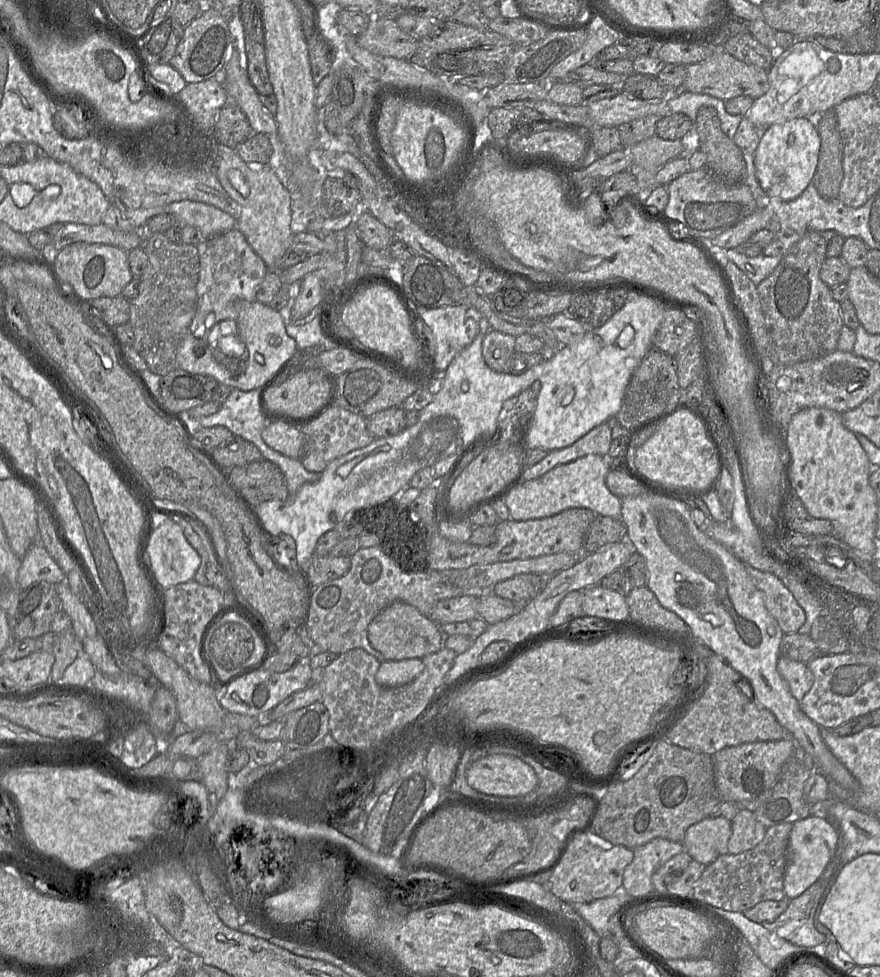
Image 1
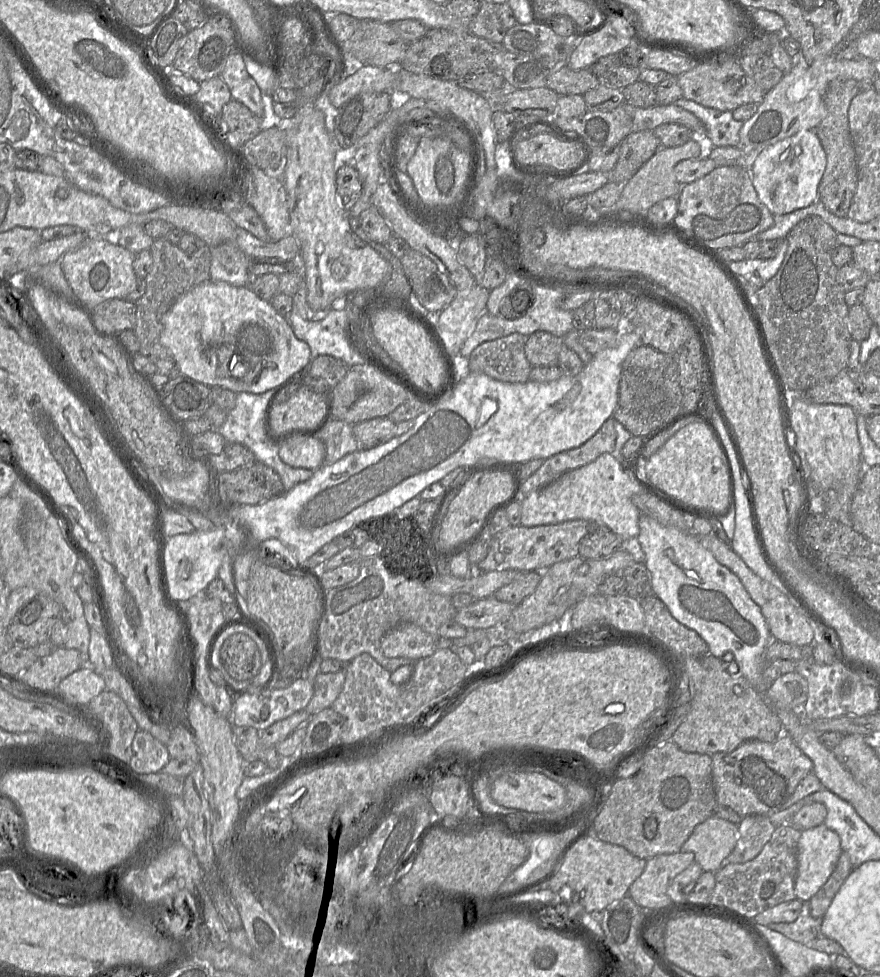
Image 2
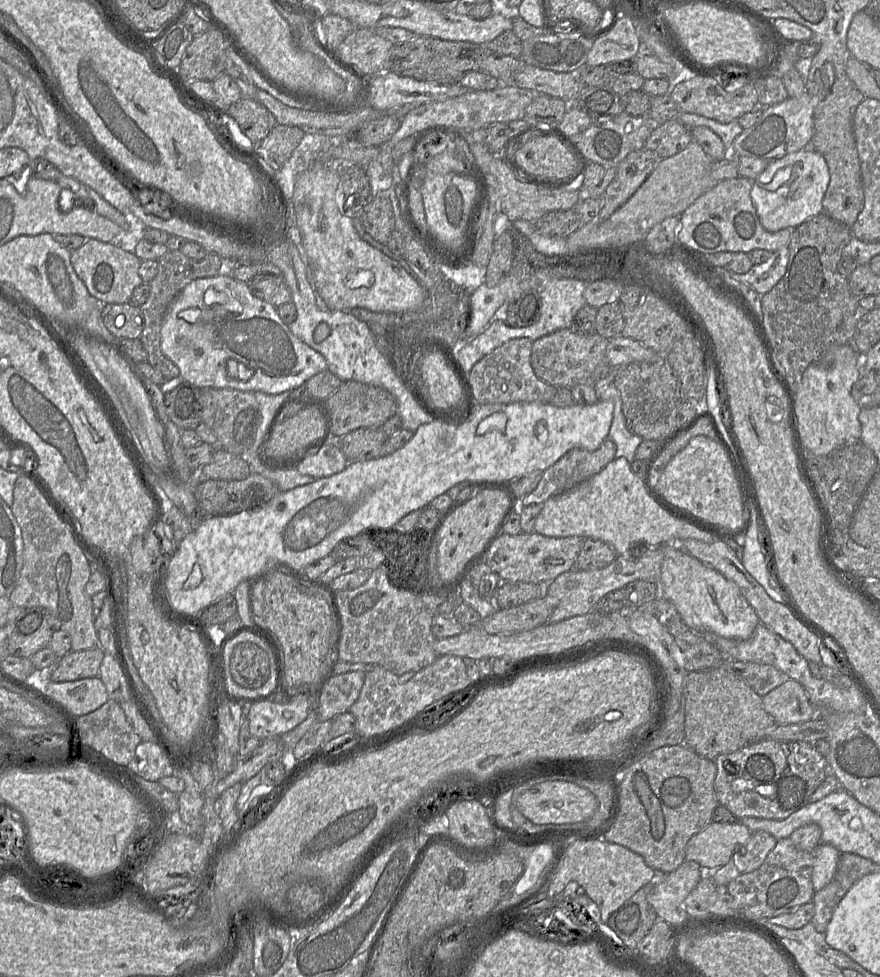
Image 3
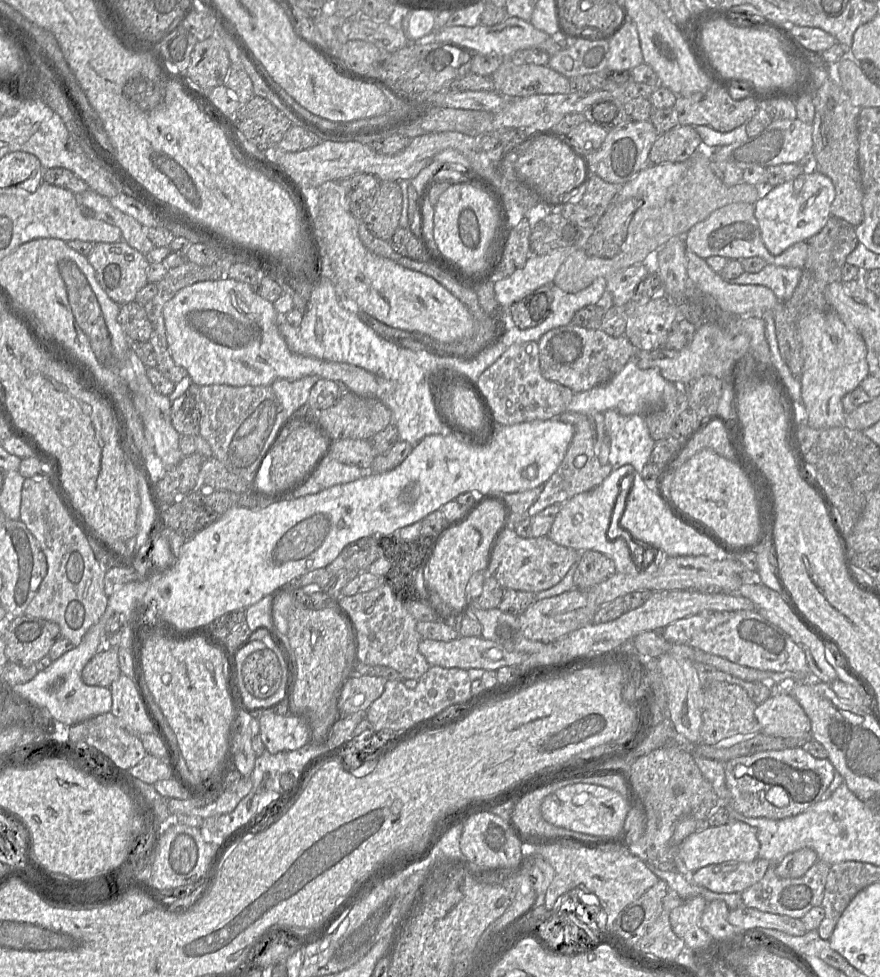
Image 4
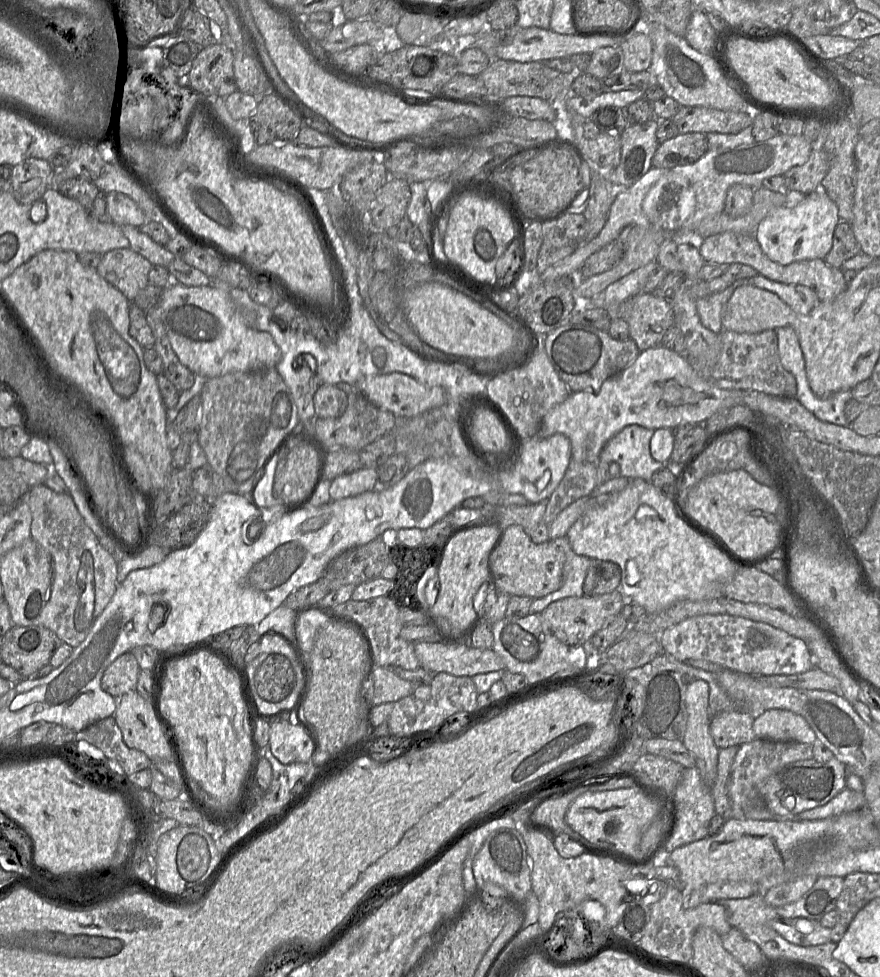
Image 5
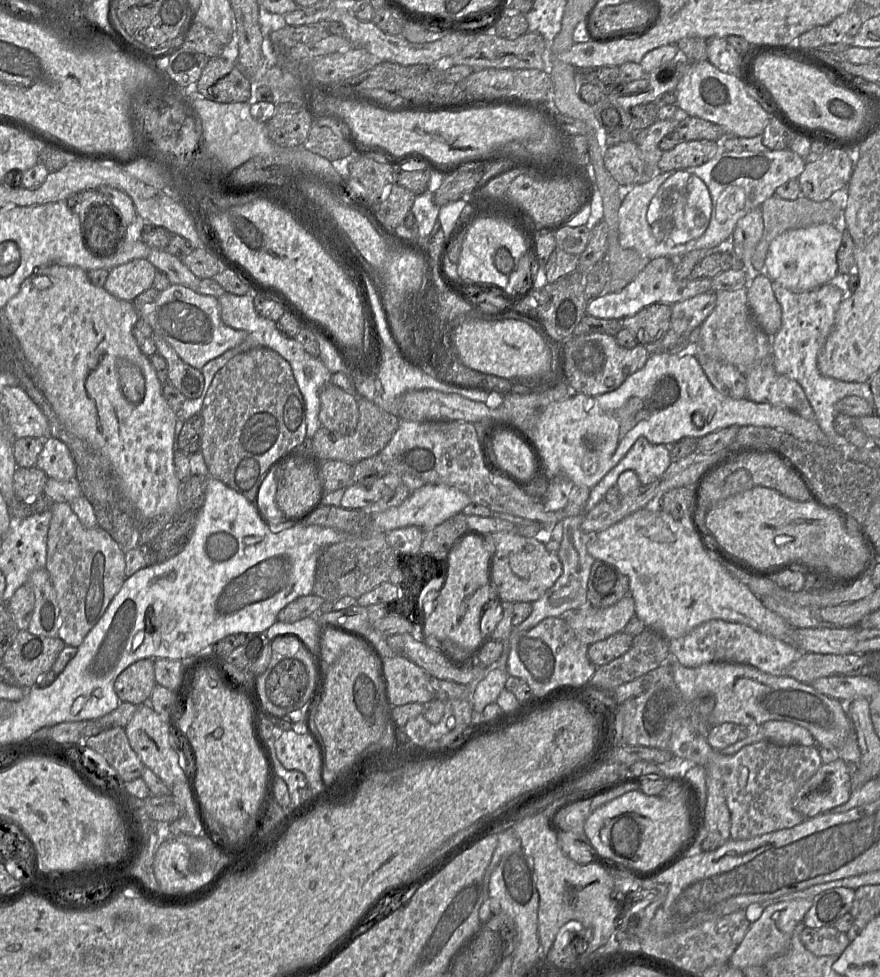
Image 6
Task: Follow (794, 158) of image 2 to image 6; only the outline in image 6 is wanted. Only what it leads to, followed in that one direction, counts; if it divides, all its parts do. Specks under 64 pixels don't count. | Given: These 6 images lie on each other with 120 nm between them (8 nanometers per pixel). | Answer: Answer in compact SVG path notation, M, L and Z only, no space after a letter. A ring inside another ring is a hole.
M830 224L786 231L769 245L765 275L773 284L793 292L811 291L830 284L838 274L837 252L841 240L842 233Z

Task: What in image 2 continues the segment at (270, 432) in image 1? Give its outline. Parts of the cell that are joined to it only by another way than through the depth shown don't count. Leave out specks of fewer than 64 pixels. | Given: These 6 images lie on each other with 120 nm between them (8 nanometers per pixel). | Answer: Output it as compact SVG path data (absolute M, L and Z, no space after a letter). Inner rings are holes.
M296 437L278 446L278 454L287 465L312 471L323 465L325 446L317 437Z

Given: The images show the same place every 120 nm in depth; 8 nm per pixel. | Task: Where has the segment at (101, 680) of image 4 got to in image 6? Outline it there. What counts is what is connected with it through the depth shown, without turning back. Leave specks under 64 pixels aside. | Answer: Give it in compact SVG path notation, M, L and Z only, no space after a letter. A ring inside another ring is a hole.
M141 659L123 670L114 683L120 702L140 706L148 703L157 684L154 672L154 659Z

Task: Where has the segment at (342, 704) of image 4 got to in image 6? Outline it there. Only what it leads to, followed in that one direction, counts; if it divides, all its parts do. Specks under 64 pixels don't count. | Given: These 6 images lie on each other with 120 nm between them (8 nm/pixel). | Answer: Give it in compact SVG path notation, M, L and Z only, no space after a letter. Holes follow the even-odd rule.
M405 655L384 658L382 675L392 707L408 703L425 704L435 698L429 683L431 676Z

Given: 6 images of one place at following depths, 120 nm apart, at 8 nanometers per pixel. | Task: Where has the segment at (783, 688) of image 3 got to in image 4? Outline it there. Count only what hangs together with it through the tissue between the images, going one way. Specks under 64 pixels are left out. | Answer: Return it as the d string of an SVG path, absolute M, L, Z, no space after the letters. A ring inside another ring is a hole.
M775 691L756 707L761 732L776 737L812 736L811 721L801 705L786 691Z

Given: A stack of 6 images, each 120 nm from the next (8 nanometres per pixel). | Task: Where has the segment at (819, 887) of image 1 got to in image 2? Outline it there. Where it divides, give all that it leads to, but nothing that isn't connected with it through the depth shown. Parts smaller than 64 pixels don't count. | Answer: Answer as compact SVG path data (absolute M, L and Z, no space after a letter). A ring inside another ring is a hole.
M804 901L801 912L794 922L771 923L767 927L808 948L828 955L841 954L846 956L846 951L838 942L822 933L822 919L814 918L810 913L809 901Z

